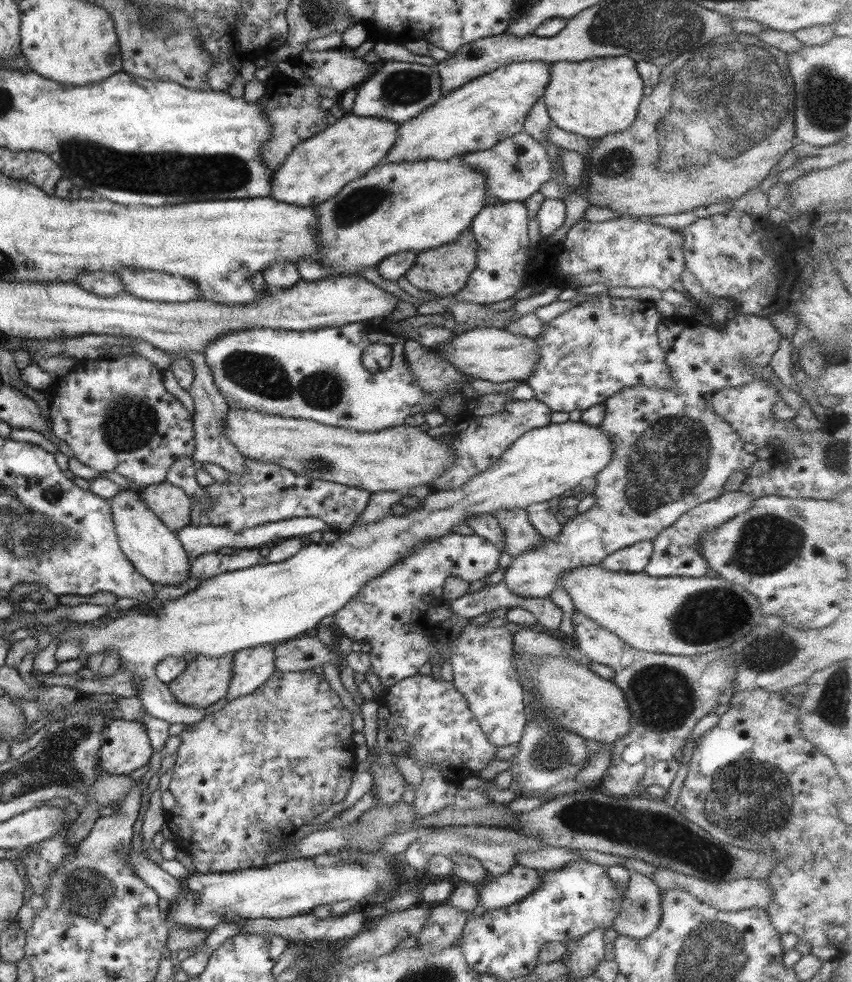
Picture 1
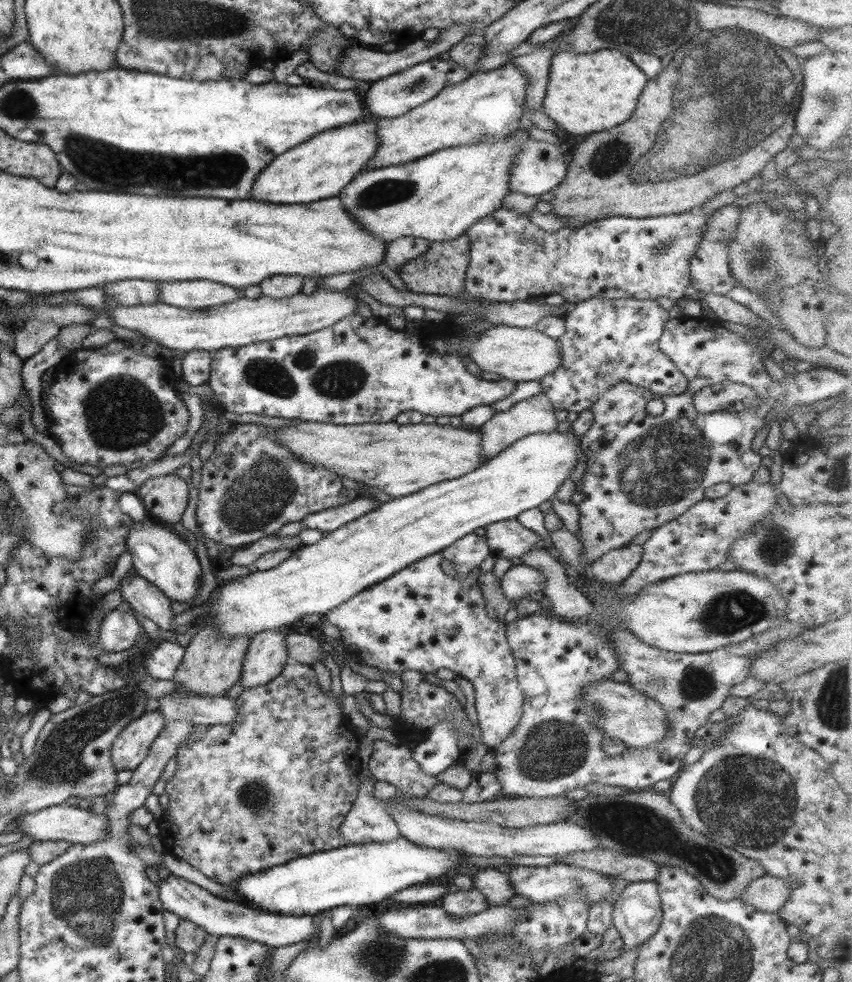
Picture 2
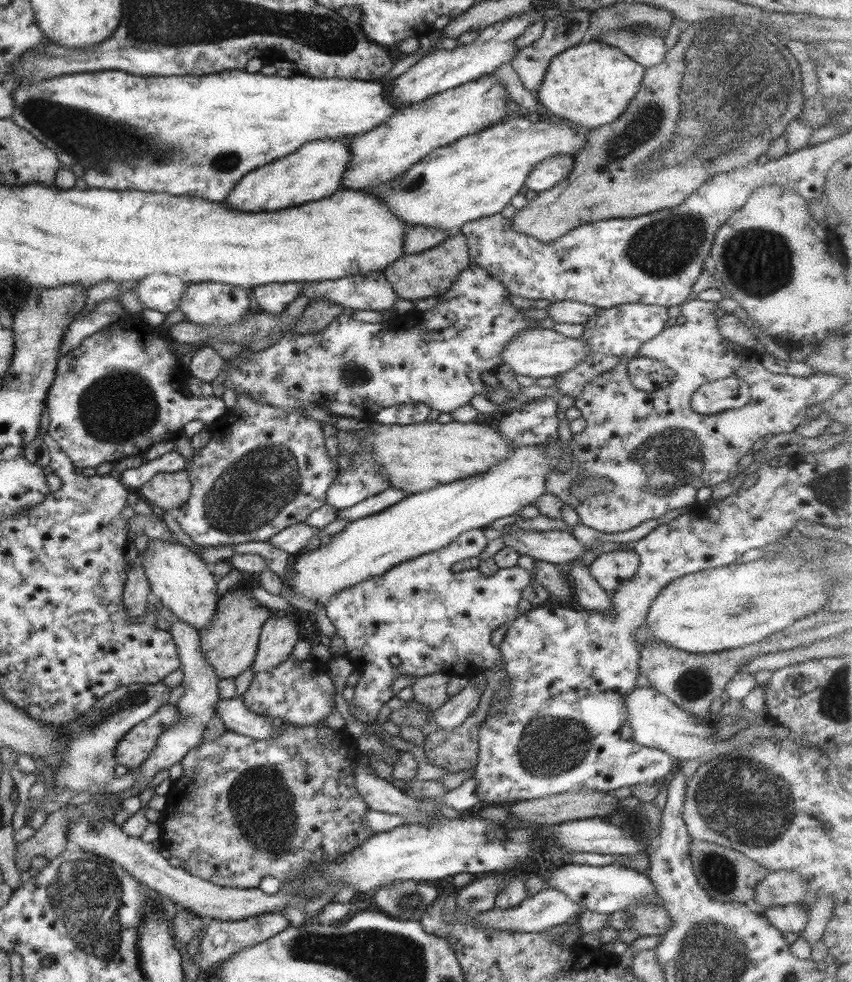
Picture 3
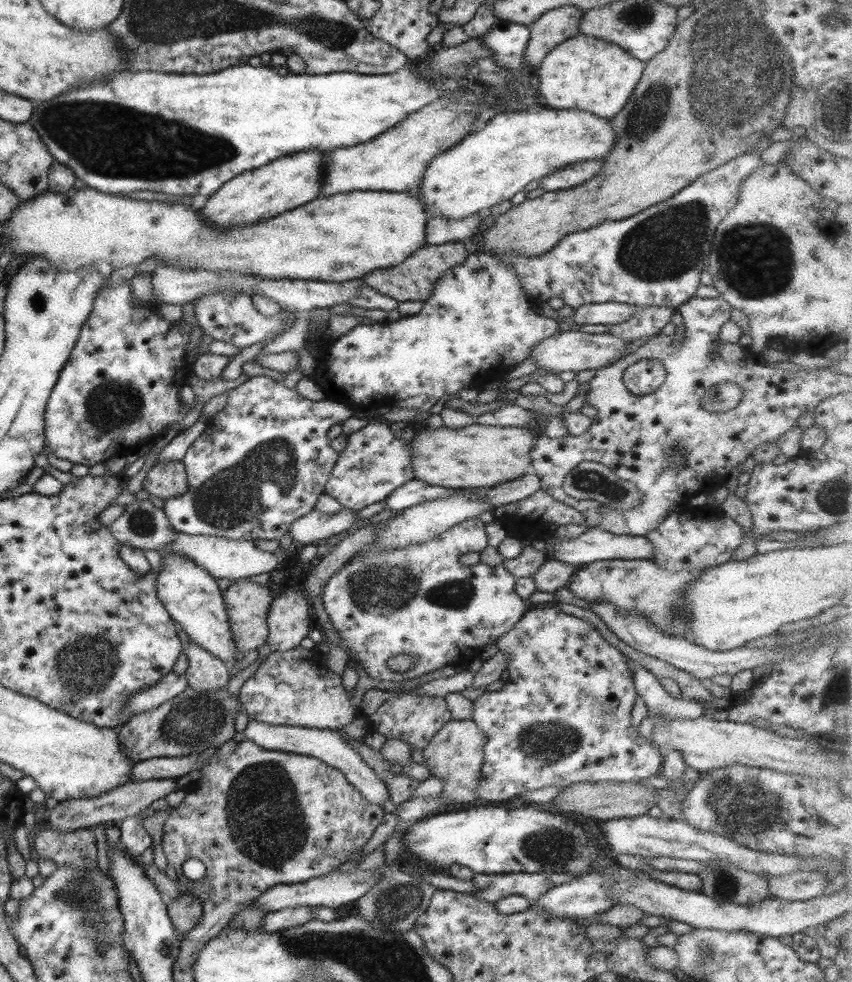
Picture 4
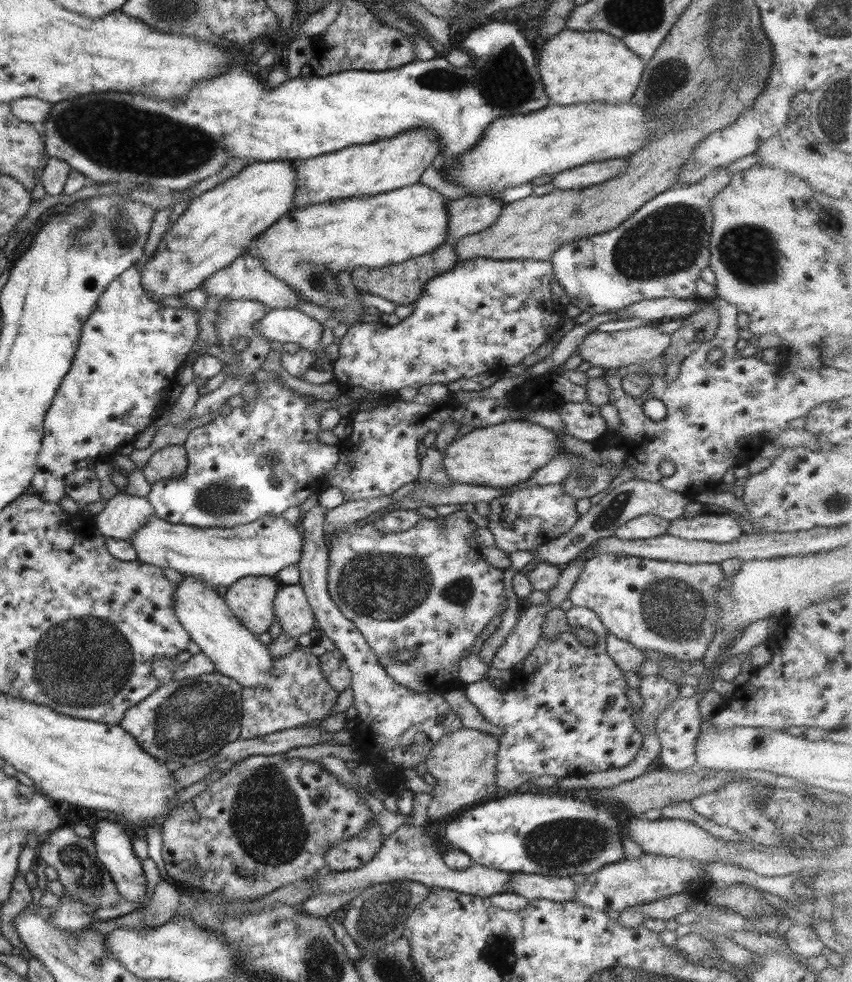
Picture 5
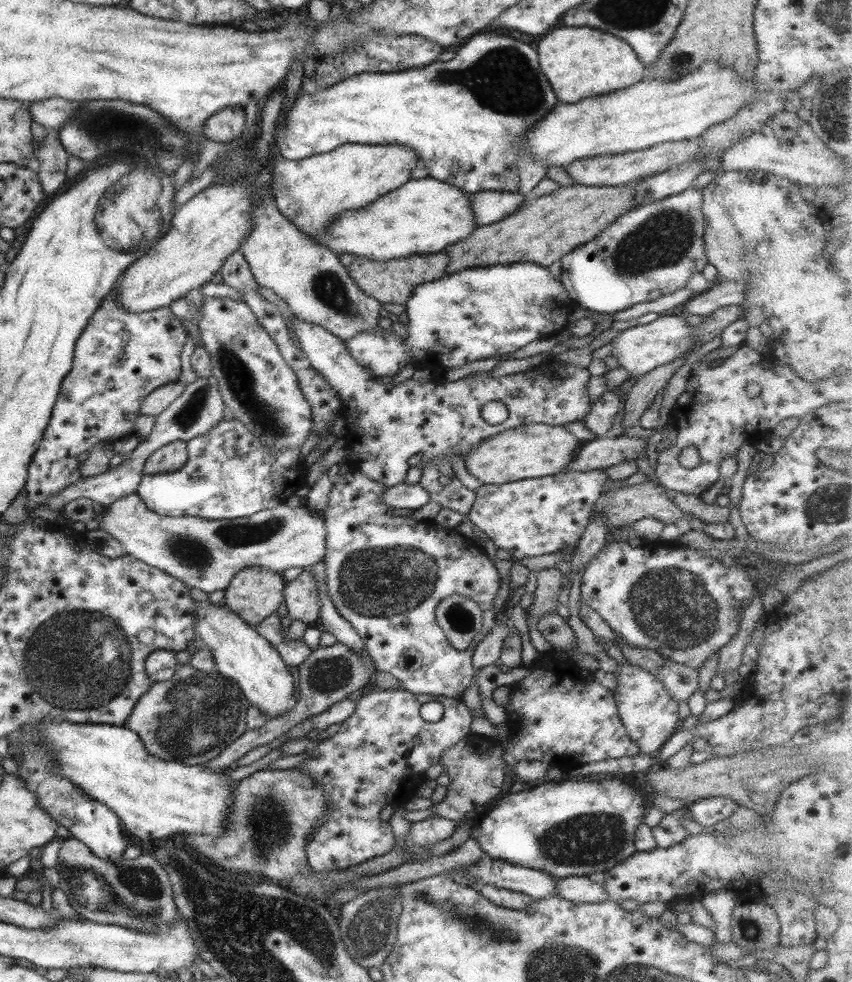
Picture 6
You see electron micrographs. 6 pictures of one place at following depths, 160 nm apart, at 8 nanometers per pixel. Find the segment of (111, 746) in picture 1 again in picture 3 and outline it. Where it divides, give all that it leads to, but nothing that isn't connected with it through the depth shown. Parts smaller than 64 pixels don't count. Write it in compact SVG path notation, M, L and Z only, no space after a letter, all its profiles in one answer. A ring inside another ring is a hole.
M161 705L150 717L132 726L118 741L115 764L127 769L138 768L149 756L156 738L178 717L176 705Z

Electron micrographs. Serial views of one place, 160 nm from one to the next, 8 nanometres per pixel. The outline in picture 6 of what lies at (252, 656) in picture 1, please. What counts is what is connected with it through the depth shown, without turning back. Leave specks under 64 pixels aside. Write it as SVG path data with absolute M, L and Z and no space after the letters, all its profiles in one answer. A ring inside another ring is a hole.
M304 568L302 573L284 585L283 604L287 609L287 617L302 622L306 626L315 625L319 616L318 596L315 581L311 578L310 569Z

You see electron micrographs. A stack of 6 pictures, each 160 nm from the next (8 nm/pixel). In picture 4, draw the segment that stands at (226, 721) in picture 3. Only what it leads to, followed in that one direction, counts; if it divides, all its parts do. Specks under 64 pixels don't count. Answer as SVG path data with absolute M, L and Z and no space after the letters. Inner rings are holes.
M247 719L246 726L242 730L244 738L254 742L265 750L278 750L290 754L301 754L323 762L326 766L335 767L347 779L347 782L371 804L376 804L388 809L389 795L385 783L367 766L357 751L348 743L340 731L318 728L303 728L298 726L283 726L265 724L257 720Z

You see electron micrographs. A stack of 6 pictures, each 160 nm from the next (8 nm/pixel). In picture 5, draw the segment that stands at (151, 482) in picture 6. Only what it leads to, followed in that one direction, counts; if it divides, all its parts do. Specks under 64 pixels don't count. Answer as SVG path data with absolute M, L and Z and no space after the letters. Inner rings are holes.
M271 380L260 382L252 403L232 408L226 416L219 414L207 425L189 431L182 444L188 462L185 475L153 483L145 497L155 517L195 529L229 529L261 517L279 517L287 508L314 499L321 492L325 474L339 458L337 446L317 441L320 415L291 389Z

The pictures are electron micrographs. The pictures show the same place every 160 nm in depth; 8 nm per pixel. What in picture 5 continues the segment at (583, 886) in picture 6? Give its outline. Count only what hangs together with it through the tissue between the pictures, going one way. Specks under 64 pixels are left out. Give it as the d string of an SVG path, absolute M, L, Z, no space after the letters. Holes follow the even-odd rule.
M510 873L508 890L523 898L542 898L553 902L571 901L575 896L576 885L570 877L559 878L540 874Z

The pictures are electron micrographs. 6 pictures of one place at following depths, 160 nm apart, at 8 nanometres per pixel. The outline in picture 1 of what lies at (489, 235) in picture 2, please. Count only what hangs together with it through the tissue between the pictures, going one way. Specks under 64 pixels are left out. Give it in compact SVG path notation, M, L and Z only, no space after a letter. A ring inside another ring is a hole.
M498 202L496 205L485 205L483 208L472 218L470 222L469 230L472 232L473 238L477 243L476 250L476 265L469 278L467 278L466 285L459 291L451 296L452 300L463 300L465 302L473 302L475 304L488 305L493 302L499 302L506 298L515 297L521 295L528 290L533 284L544 282L547 285L555 285L557 287L564 288L578 288L581 286L589 286L589 284L603 284L607 289L617 288L617 286L625 286L625 288L657 288L660 292L663 290L671 289L671 285L675 282L679 282L679 273L685 269L684 260L682 255L682 234L680 231L673 230L672 228L662 227L661 225L655 225L654 223L647 223L647 221L633 221L627 219L627 217L620 217L617 219L611 219L609 221L590 222L584 219L579 219L574 223L566 233L565 239L555 244L552 248L545 252L542 252L538 247L527 248L529 239L527 238L527 213L523 202Z

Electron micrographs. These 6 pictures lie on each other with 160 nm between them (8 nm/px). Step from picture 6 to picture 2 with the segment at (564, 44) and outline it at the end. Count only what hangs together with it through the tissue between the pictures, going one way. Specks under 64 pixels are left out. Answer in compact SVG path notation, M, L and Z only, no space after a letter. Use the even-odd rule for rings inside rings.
M601 49L587 54L557 50L551 58L542 112L575 139L579 135L599 133L631 116L647 80L618 50Z

